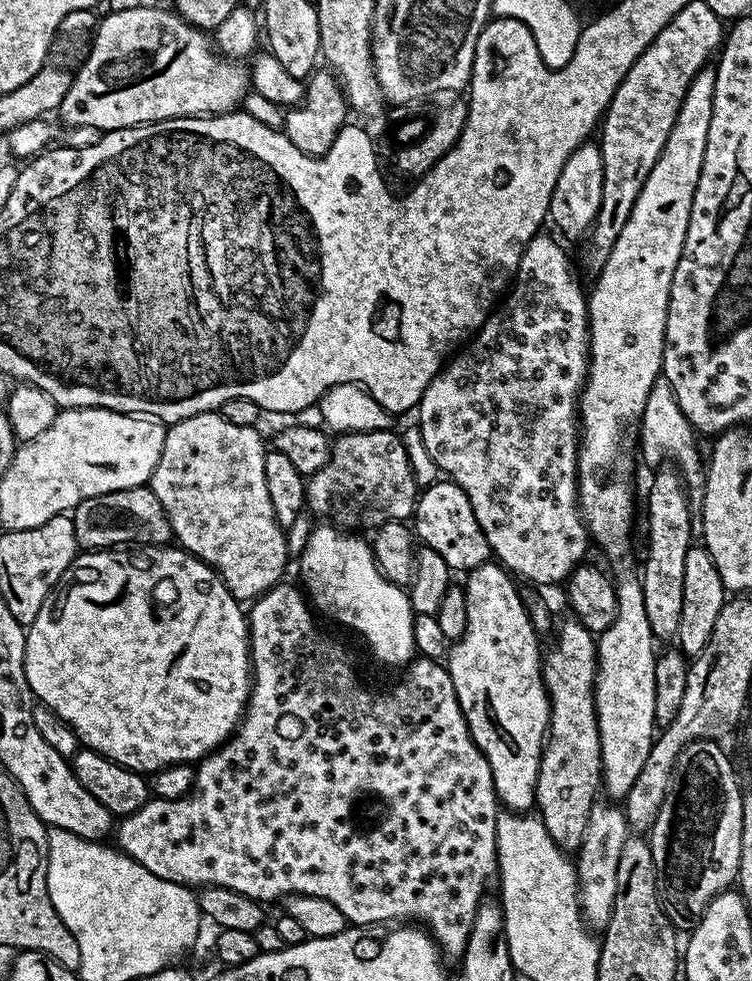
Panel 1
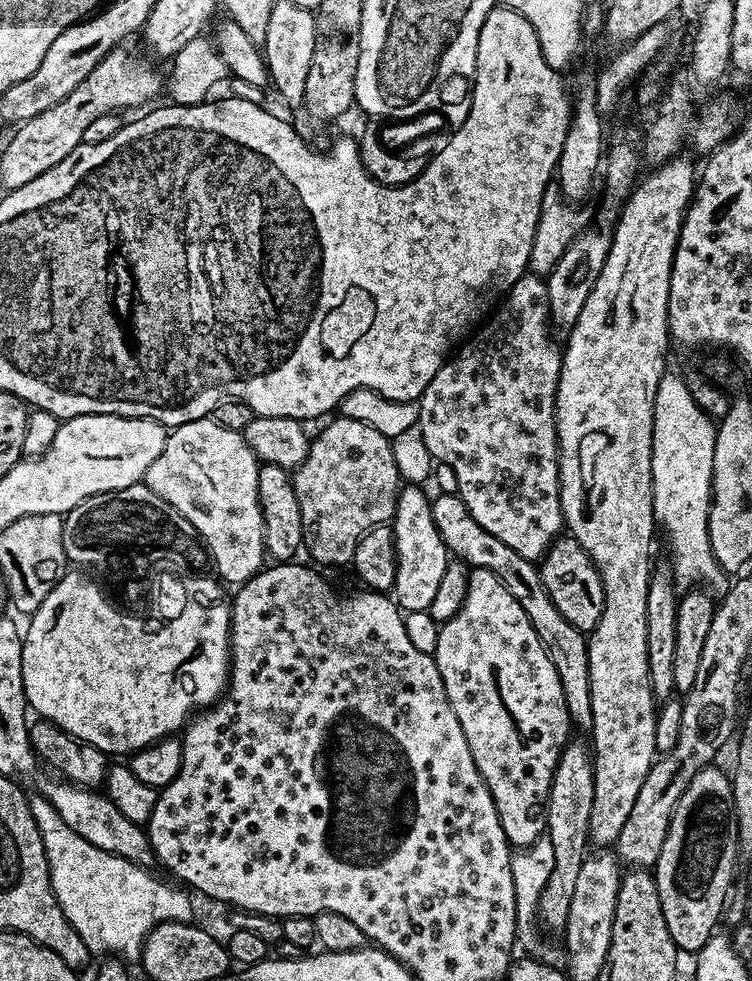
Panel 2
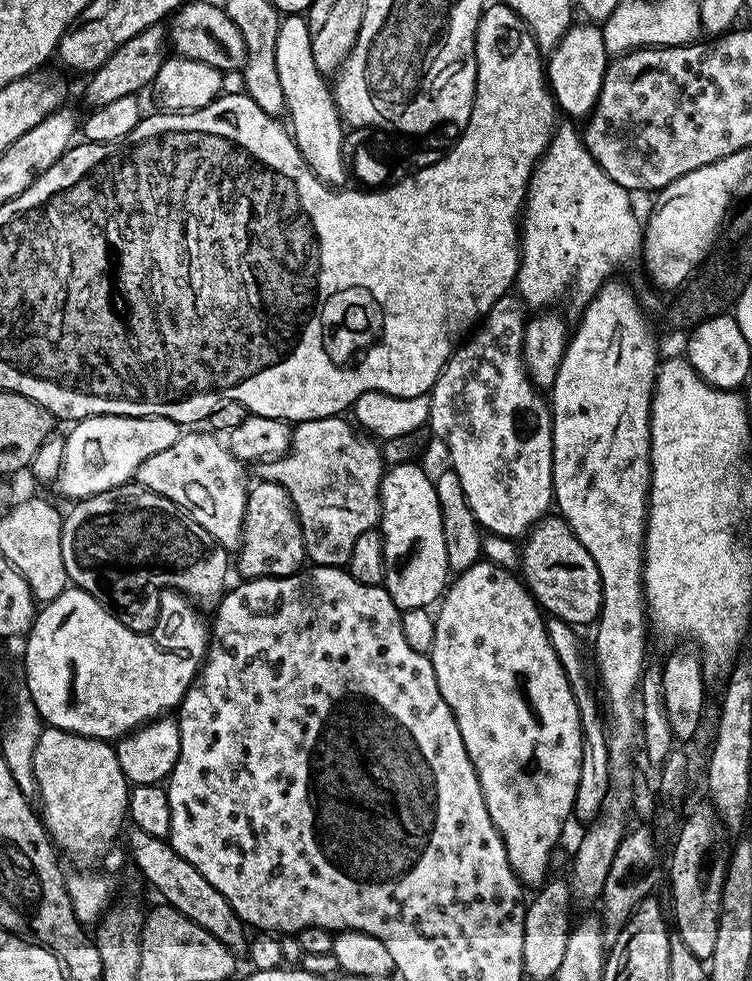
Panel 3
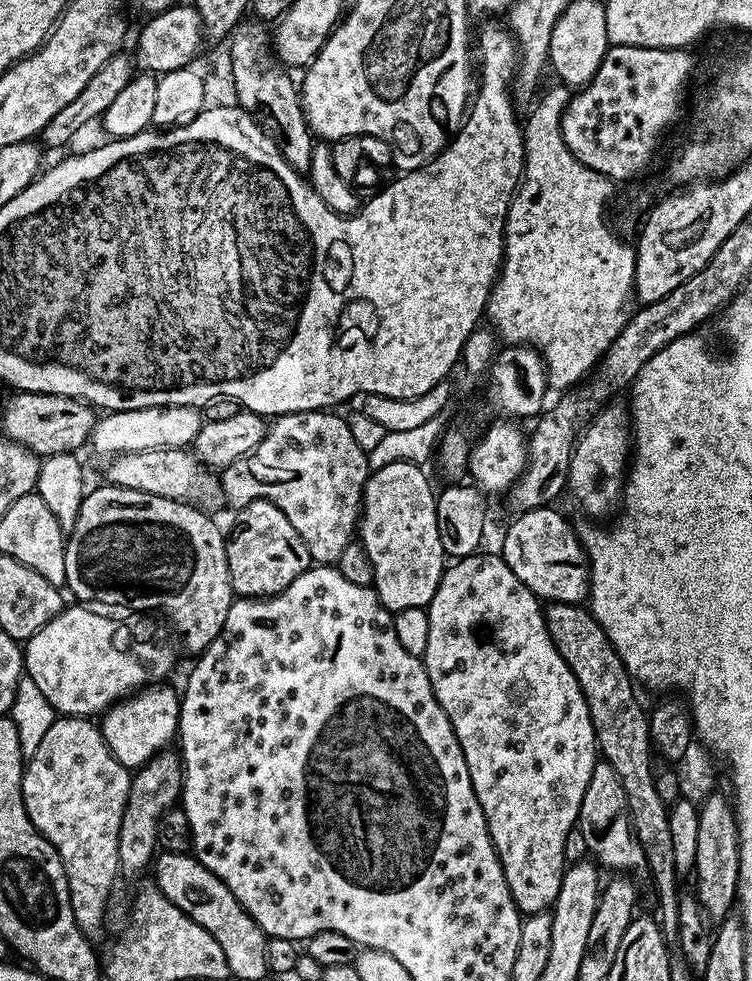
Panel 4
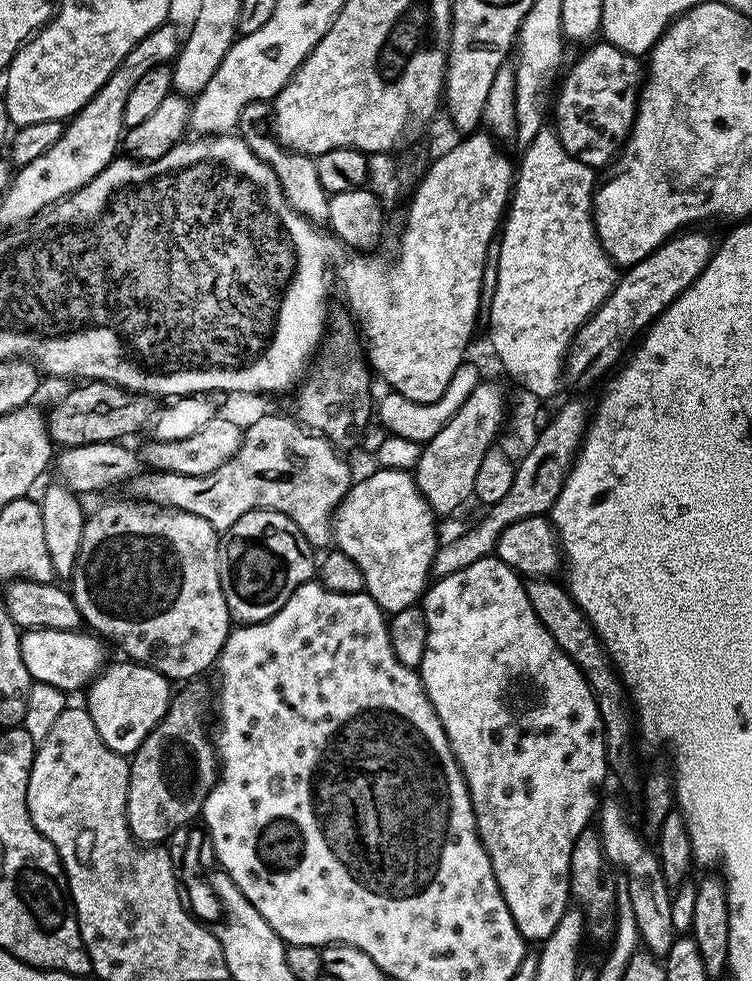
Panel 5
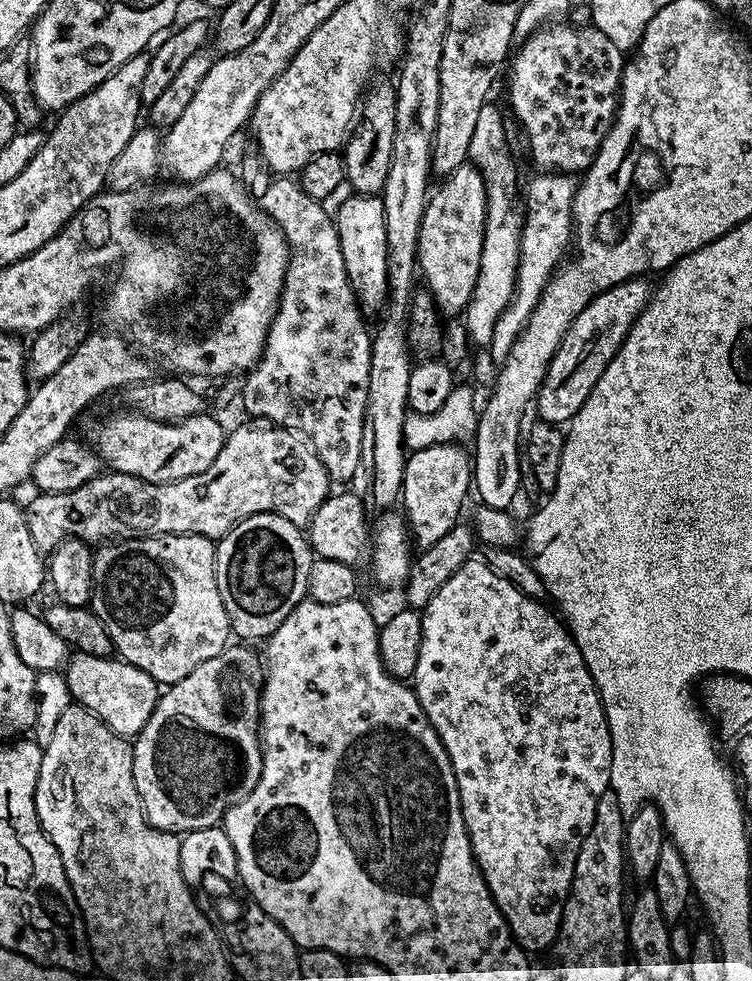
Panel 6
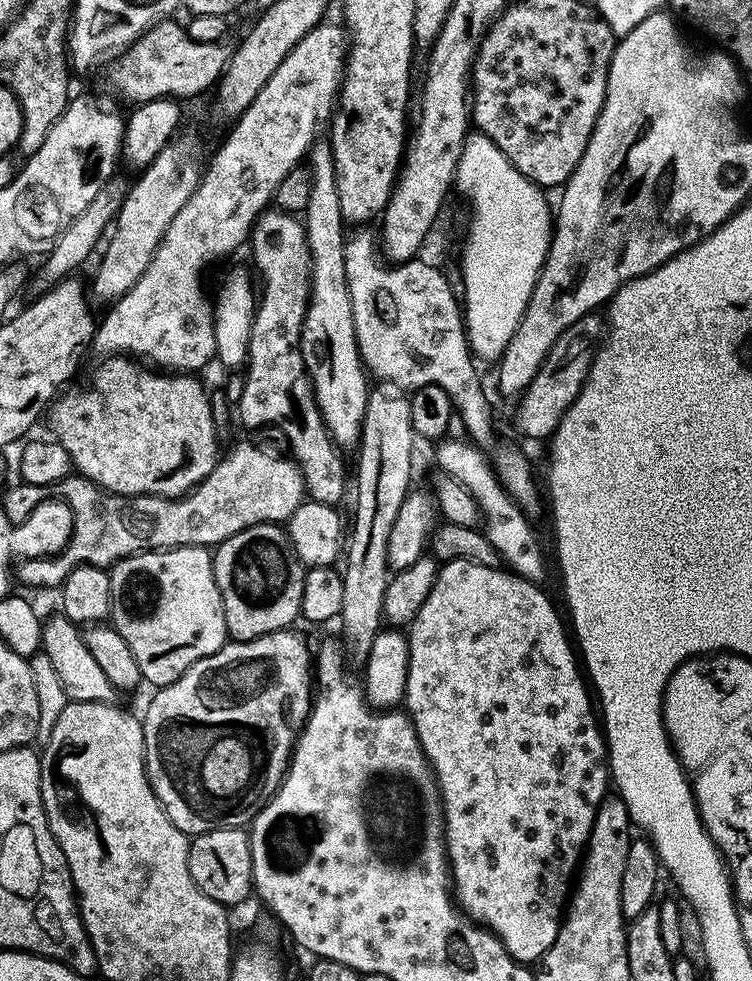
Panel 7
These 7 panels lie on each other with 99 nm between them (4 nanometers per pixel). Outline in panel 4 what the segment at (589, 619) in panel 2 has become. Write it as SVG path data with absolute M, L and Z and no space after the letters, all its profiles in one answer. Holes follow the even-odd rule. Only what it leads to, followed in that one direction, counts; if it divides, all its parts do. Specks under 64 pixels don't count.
M549 506L519 513L504 532L502 555L506 566L541 601L584 604L590 596L588 553L580 543L577 529L572 529L571 522L558 509Z

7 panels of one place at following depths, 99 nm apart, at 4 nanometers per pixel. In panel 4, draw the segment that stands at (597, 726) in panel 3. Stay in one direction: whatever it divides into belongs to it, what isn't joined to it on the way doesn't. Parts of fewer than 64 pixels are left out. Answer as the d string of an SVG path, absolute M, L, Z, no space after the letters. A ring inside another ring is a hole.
M603 758L597 759L594 774L590 774L590 786L586 786L586 794L582 794L576 828L582 838L586 838L588 852L601 869L613 868L611 871L616 874L643 873L647 869L646 854L642 854L642 846L634 834L630 806L626 802L626 789L622 787L614 766L610 766Z

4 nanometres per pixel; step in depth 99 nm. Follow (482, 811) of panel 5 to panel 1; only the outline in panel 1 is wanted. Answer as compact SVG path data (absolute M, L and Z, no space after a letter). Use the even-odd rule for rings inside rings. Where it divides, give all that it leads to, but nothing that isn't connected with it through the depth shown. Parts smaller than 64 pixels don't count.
M485 562L479 564L477 568L467 573L466 582L463 581L462 587L466 598L466 630L460 640L451 645L446 657L446 667L450 678L454 682L454 694L458 694L458 706L462 706L462 714L466 718L466 726L472 735L472 741L478 746L478 750L490 762L490 774L494 782L496 799L507 811L517 814L524 814L535 805L536 802L536 783L538 782L538 770L540 769L540 756L544 752L544 741L548 734L548 719L550 718L550 702L548 701L548 691L544 685L542 675L542 647L536 639L538 633L536 627L530 622L528 610L524 606L524 598L521 589L516 589L517 581L499 563Z

